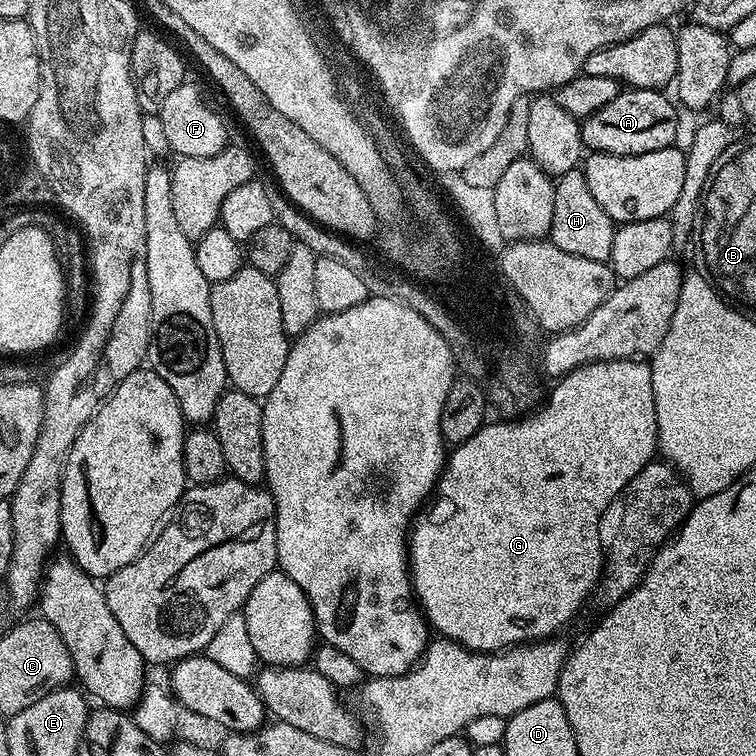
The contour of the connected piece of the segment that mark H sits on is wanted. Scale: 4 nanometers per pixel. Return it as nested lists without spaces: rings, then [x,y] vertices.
[[[572,168],[555,181],[554,190],[554,222],[550,239],[558,250],[566,250],[566,254],[574,254],[578,258],[594,258],[607,262],[610,258],[610,246],[614,246],[614,234],[617,225],[598,206],[594,194],[590,194],[590,186],[586,186],[586,178],[580,168]]]

